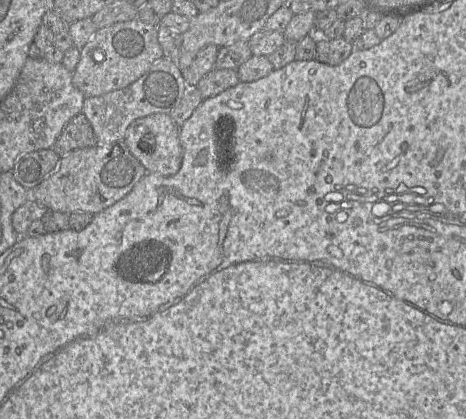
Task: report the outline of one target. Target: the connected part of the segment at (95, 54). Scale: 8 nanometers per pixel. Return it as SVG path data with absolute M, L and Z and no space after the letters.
M138 18L117 22L97 29L80 49L79 62L72 72L72 82L85 97L100 96L129 86L163 56L157 26L144 23Z

